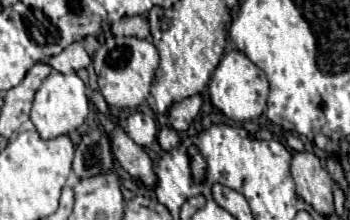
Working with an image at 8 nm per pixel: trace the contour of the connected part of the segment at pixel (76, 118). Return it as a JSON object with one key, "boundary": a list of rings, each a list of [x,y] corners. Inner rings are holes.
{"boundary":[[[51,73],[35,93],[31,121],[43,139],[53,139],[77,131],[85,123],[87,113],[89,113],[89,99],[87,99],[85,83],[75,73],[67,73],[67,75]]]}

